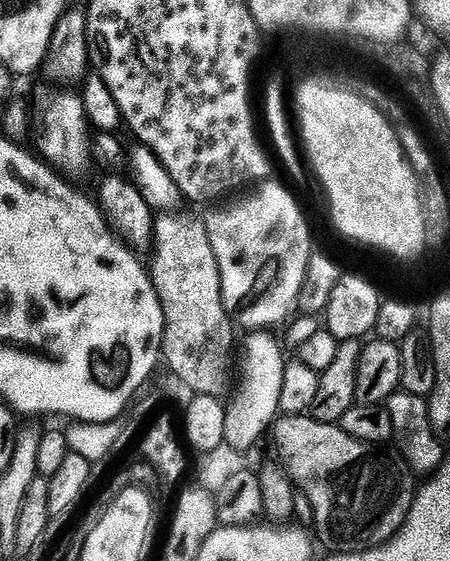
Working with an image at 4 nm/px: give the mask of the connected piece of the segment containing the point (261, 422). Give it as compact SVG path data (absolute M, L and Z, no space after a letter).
M254 334L246 346L244 364L240 370L242 378L238 380L227 406L226 423L223 431L224 442L241 455L247 455L260 440L262 434L273 425L280 412L280 394L287 366L279 344L268 334Z

